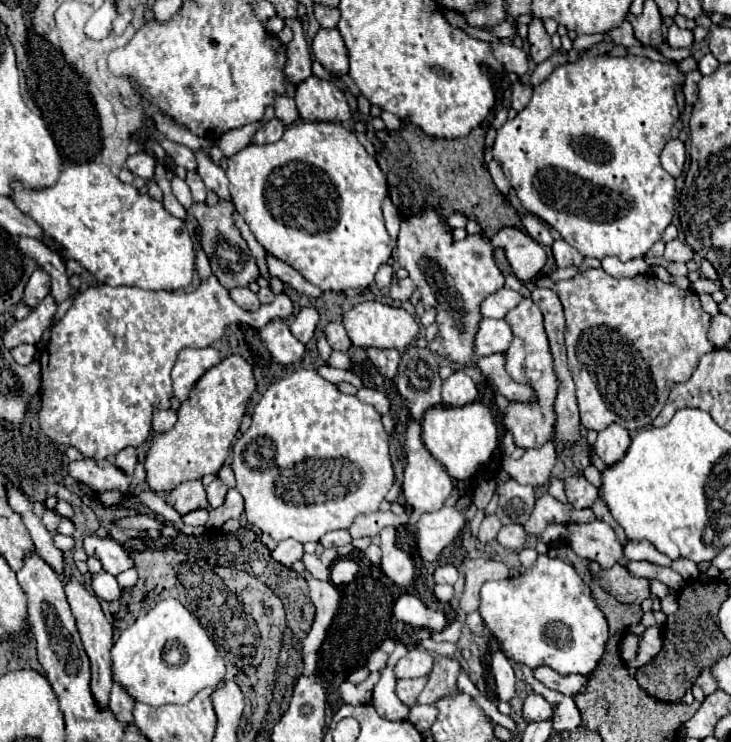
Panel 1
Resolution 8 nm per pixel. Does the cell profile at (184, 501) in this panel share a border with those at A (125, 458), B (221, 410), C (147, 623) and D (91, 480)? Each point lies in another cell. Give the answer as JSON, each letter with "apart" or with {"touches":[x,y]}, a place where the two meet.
{"A":"apart","B":{"touches":[183,481]},"C":"apart","D":"apart"}

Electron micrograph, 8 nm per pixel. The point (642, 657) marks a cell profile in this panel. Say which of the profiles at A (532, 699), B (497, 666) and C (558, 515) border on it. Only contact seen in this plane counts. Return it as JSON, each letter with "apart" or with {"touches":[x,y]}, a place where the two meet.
{"A":"apart","B":"apart","C":"apart"}

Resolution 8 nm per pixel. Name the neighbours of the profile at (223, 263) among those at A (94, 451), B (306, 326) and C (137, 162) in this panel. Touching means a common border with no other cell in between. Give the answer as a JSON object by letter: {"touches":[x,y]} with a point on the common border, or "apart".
{"A":{"touches":[219,281]},"B":"apart","C":"apart"}

